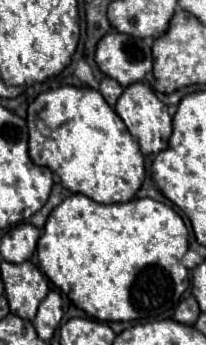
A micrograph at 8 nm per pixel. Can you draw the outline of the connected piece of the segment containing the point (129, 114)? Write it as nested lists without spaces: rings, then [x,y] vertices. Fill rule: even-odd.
[[[131,83],[129,87],[125,87],[121,97],[119,97],[119,101],[117,101],[117,105],[115,105],[115,111],[119,113],[119,117],[127,125],[129,133],[133,135],[133,139],[137,139],[143,155],[159,153],[159,151],[167,149],[169,137],[173,133],[171,117],[167,113],[167,105],[163,105],[157,99],[157,95],[151,91],[149,85],[145,85],[145,83]]]

